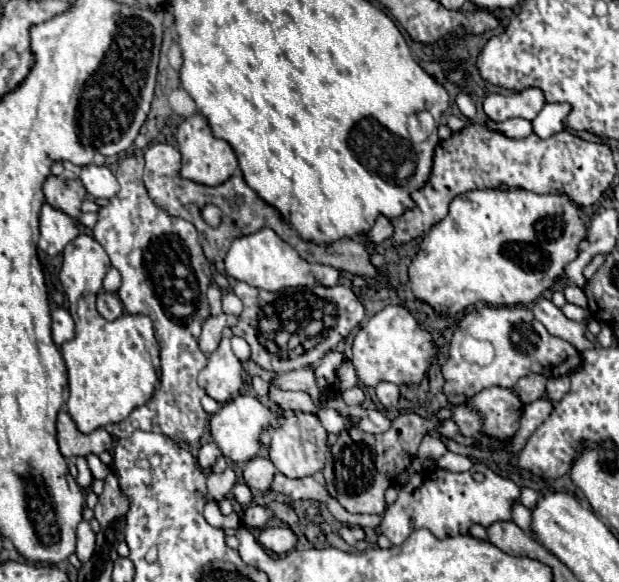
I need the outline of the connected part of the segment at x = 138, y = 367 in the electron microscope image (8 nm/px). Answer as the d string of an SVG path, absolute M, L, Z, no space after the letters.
M80 234L64 248L64 262L60 270L60 282L64 286L66 298L68 298L68 312L74 318L76 324L76 338L70 342L64 342L60 352L64 356L64 362L68 366L68 384L70 384L70 398L68 398L68 414L80 428L80 432L88 434L100 426L116 424L128 414L146 404L152 398L152 392L158 384L158 372L160 372L160 360L158 360L158 342L154 338L154 326L152 320L146 314L122 314L114 322L102 318L96 310L96 292L102 288L102 278L110 270L110 258L104 252L104 248L86 234Z

